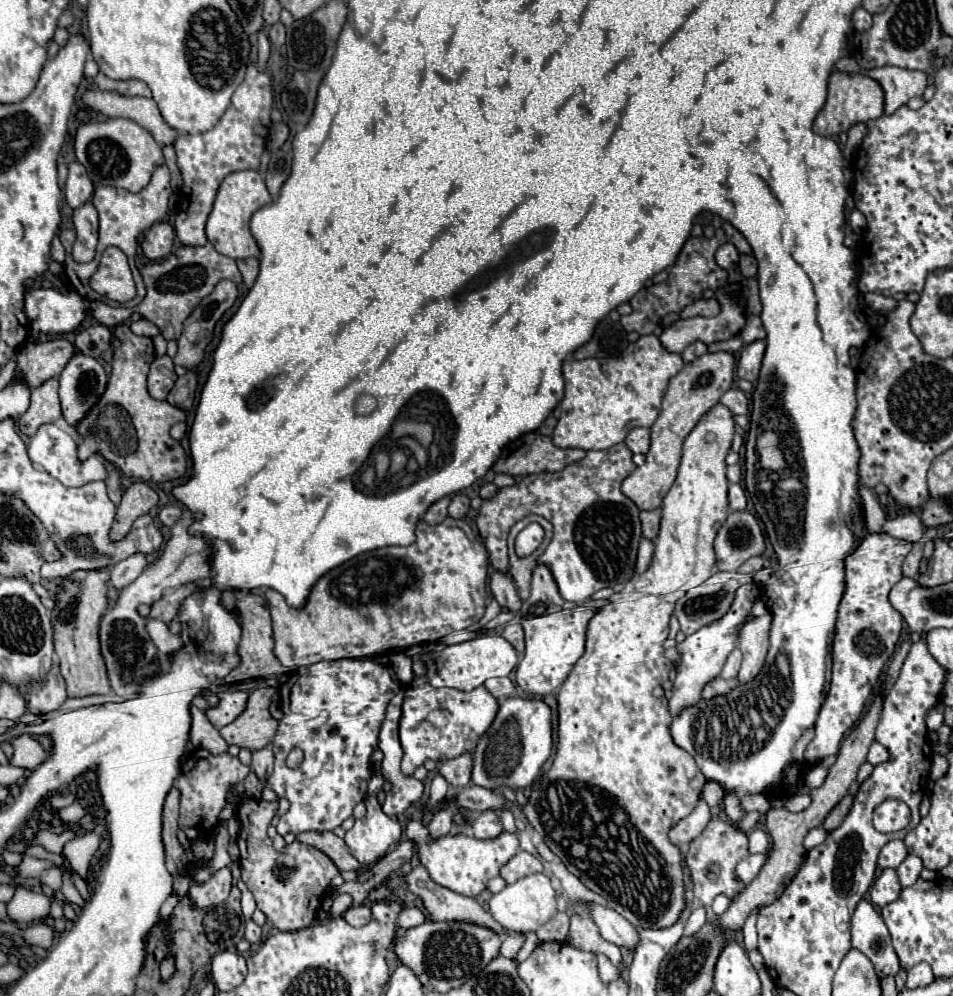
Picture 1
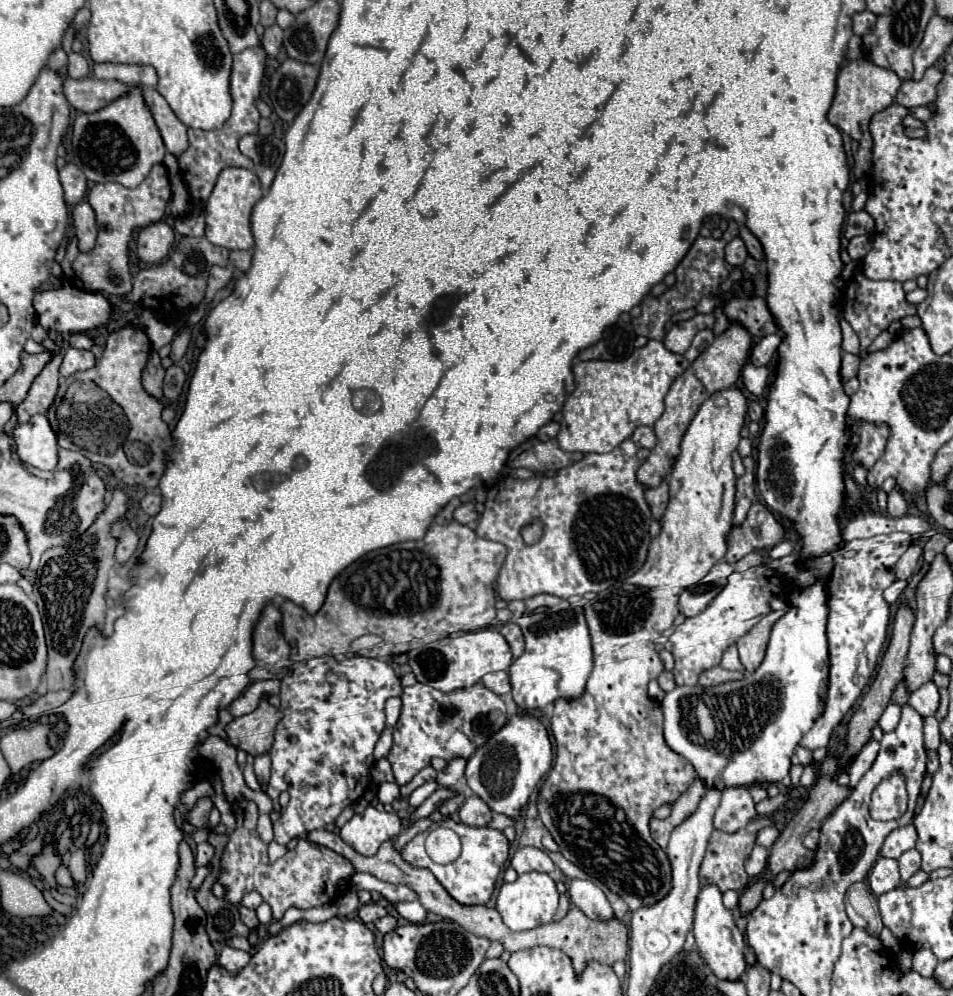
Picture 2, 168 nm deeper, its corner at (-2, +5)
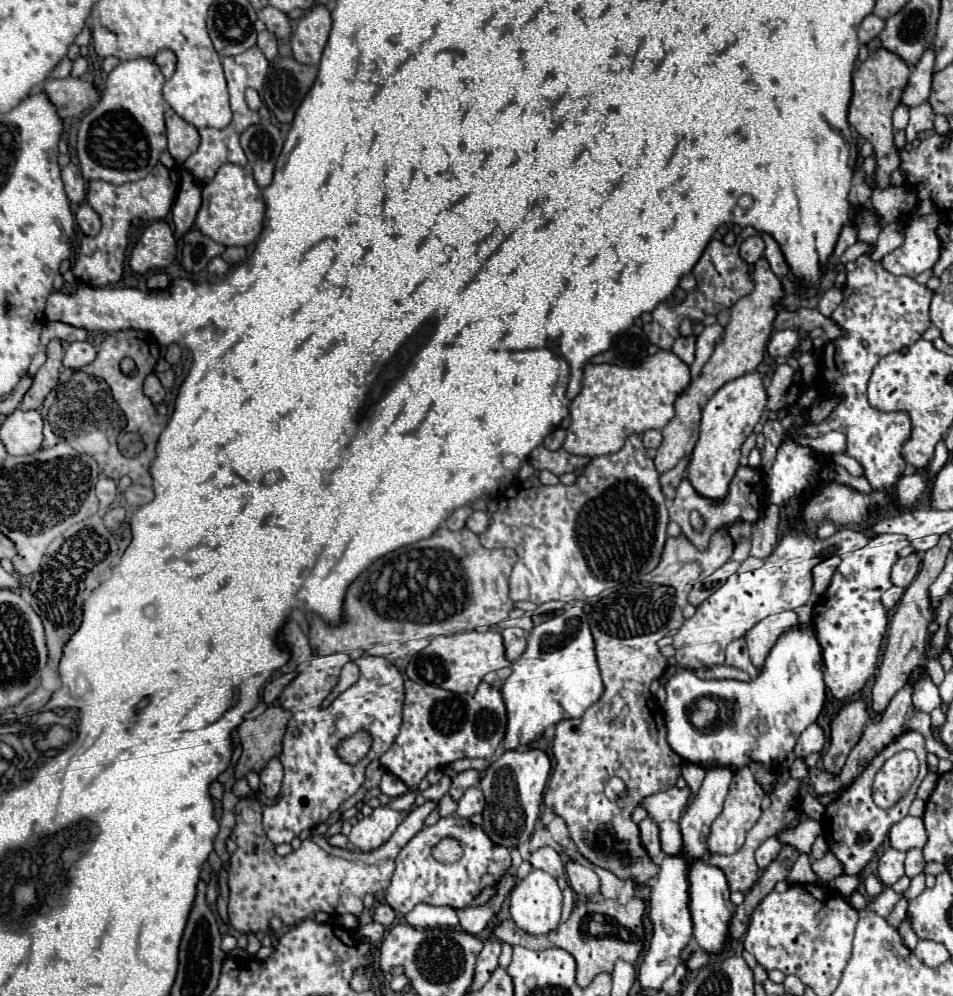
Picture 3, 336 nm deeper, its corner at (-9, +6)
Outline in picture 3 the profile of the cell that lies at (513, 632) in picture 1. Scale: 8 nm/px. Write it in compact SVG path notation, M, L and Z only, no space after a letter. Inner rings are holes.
M504 629L502 639L504 639L504 649L506 649L506 659L510 663L516 661L526 649L526 633L522 629Z

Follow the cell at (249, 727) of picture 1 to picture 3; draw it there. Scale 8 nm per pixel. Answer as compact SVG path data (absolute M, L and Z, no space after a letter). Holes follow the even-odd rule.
M272 705L262 715L246 719L238 727L242 757L236 767L236 777L246 777L246 773L250 771L260 773L272 757L278 757L282 753L282 737L290 715L290 711Z

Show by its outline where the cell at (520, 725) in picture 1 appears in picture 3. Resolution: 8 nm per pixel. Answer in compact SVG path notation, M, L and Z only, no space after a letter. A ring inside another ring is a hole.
M540 749L506 751L502 757L490 763L490 767L484 771L480 791L486 797L486 807L482 811L482 827L492 843L514 849L532 837L540 819L540 803L548 775L550 759Z

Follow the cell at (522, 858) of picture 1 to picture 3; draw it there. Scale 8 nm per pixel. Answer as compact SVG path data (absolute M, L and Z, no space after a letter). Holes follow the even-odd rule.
M542 847L538 851L534 851L530 855L530 863L534 869L542 869L546 873L550 873L552 877L562 877L564 875L564 861L562 855L558 851L554 851L552 847Z

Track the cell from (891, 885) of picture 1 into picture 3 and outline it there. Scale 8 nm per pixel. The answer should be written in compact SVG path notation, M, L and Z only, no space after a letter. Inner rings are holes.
M884 849L878 861L878 877L884 885L896 883L904 875L904 853L898 849Z

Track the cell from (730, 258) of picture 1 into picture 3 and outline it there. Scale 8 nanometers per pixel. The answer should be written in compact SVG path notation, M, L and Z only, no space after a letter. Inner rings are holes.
M754 235L754 237L748 237L742 247L740 247L740 255L746 263L756 263L762 255L764 255L764 241L760 235Z

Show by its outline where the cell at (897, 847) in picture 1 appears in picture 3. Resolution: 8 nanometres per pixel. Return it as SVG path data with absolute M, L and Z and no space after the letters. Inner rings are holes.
M904 817L890 829L890 845L898 851L908 851L912 847L924 847L926 839L926 829L924 821L920 817Z

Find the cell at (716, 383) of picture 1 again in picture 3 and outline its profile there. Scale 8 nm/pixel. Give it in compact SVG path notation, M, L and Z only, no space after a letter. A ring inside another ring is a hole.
M762 257L758 259L758 263L754 265L754 291L746 297L742 297L734 307L732 307L732 317L730 323L726 325L726 335L722 339L720 345L716 345L712 357L708 359L708 363L702 367L702 373L698 379L694 379L690 383L690 387L676 399L674 409L676 415L674 419L662 429L662 445L658 447L658 455L654 459L658 473L670 471L672 467L676 467L676 463L686 457L688 453L692 453L696 441L698 441L698 433L700 433L700 415L704 405L710 401L710 397L728 381L752 373L756 371L756 367L762 363L764 353L766 353L766 345L768 339L772 335L772 323L776 319L776 307L782 303L784 299L784 291L782 291L782 283L780 279L772 273L768 261Z

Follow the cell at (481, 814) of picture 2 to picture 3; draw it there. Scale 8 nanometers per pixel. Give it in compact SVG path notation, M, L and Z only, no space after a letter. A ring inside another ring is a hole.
M470 787L470 789L466 789L466 793L458 799L458 809L456 809L456 813L458 813L458 817L468 819L468 817L472 817L472 815L476 815L476 813L482 813L482 809L484 809L482 791L480 791L478 787Z

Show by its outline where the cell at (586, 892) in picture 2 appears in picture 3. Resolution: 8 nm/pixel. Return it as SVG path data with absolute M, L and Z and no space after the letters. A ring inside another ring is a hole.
M568 859L566 861L566 875L568 875L570 887L578 895L582 895L582 897L594 897L594 895L598 895L598 891L600 891L600 879L598 879L598 875L592 869L588 869L588 867L584 867L584 865Z

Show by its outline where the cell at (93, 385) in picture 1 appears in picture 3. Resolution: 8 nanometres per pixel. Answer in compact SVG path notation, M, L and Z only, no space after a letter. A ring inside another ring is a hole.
M76 341L64 353L64 367L82 369L84 365L92 363L94 357L96 357L96 349L88 341L82 341L82 343Z

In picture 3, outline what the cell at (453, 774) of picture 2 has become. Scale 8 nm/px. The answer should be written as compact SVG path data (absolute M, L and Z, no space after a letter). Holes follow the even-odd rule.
M442 777L436 785L432 785L432 787L428 787L426 791L422 791L422 795L424 795L424 799L428 799L428 801L434 801L434 803L438 803L446 793L448 793L448 789L450 789L450 777Z

